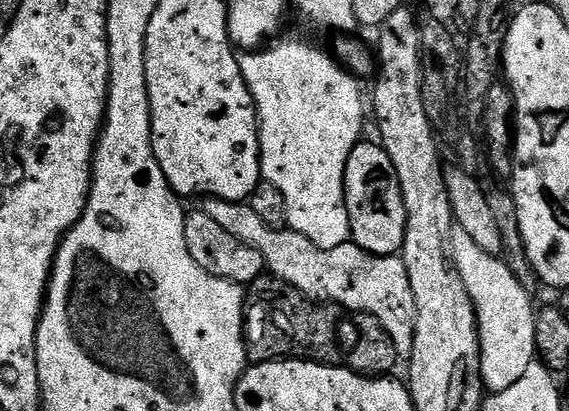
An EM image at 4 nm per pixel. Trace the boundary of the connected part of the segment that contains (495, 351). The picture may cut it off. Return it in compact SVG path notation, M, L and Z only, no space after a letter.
M454 227L449 233L449 250L453 265L467 286L473 308L477 312L477 333L481 343L481 382L490 393L507 390L507 386L523 376L527 366L535 363L537 339L535 322L537 312L533 308L530 289L519 282L501 256L492 256L481 250L467 230Z

